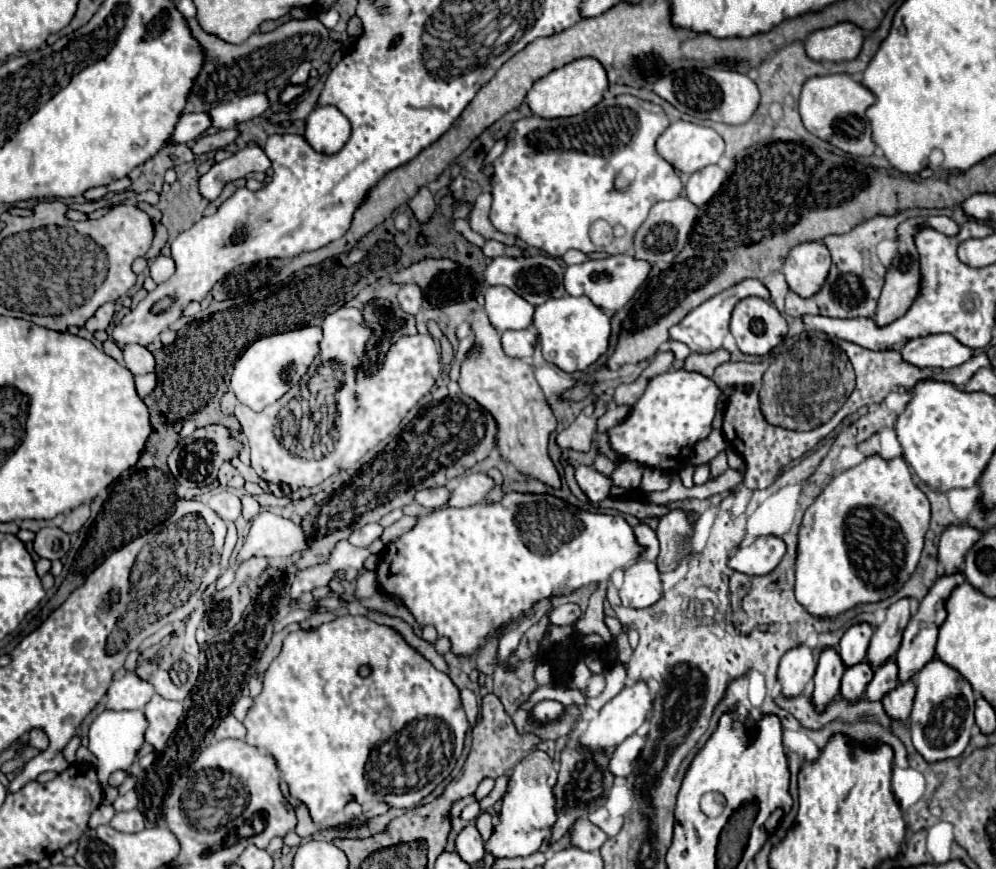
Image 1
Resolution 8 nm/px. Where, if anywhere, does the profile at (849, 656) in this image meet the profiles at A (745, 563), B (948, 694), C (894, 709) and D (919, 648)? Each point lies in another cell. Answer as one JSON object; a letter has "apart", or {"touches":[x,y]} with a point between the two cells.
{"A":"apart","B":"apart","C":"apart","D":"apart"}

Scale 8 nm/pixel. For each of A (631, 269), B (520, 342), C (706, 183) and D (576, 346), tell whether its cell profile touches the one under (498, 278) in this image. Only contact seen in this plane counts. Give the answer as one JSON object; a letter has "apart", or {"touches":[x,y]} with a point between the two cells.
{"A":{"touches":[563,281]},"B":"apart","C":"apart","D":{"touches":[551,299]}}

